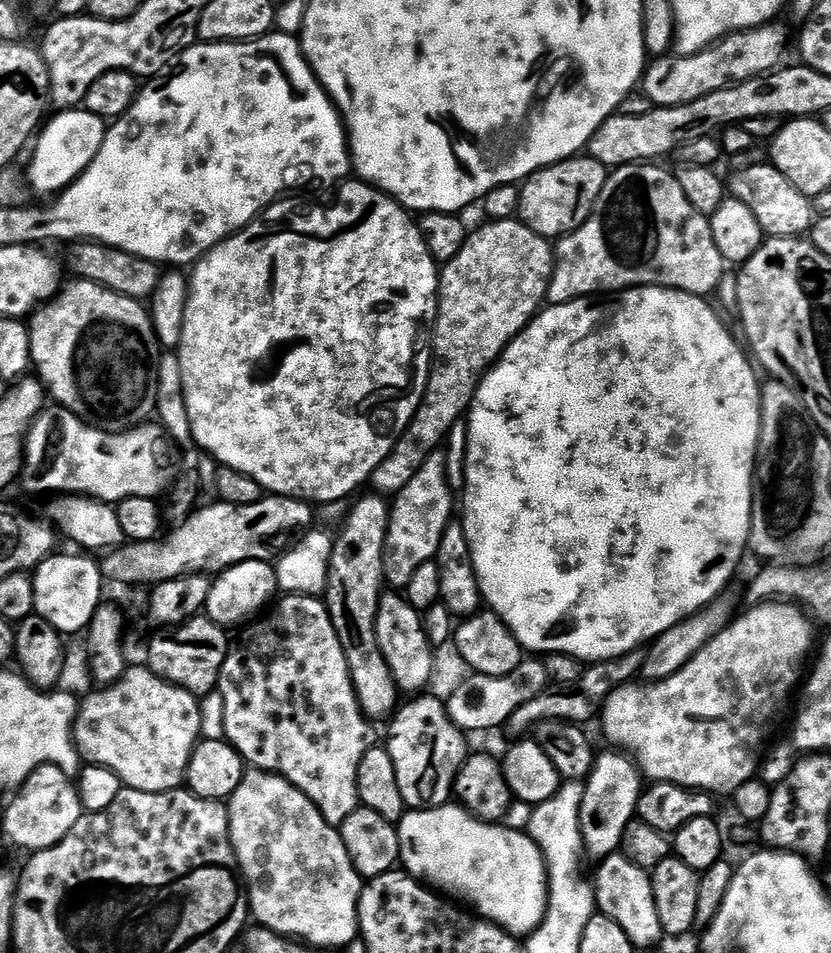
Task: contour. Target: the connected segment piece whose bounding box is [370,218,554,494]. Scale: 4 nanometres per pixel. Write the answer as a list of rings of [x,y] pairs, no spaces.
[[[488,220],[477,232],[469,231],[458,254],[443,265],[440,272],[440,291],[436,301],[436,322],[430,332],[430,352],[434,359],[430,364],[428,385],[422,389],[420,409],[408,423],[404,435],[392,447],[392,452],[372,472],[370,484],[377,493],[395,494],[403,490],[406,482],[423,466],[425,460],[444,440],[444,435],[472,406],[476,389],[482,377],[489,371],[508,347],[509,342],[523,330],[541,311],[548,300],[548,287],[552,281],[554,248],[549,237],[534,234],[523,220]]]

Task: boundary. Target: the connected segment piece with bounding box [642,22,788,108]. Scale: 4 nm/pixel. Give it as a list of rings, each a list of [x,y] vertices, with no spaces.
[[[765,22],[752,28],[741,28],[720,37],[714,44],[701,48],[699,52],[682,56],[669,54],[657,56],[645,67],[642,91],[658,108],[682,106],[694,102],[714,90],[728,88],[743,80],[771,72],[781,63],[784,47],[788,44],[788,28],[777,22]]]

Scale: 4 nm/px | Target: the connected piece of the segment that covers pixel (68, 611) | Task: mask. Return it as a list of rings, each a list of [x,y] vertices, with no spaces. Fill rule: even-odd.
[[[53,554],[31,573],[34,586],[35,615],[41,616],[60,634],[66,632],[83,633],[91,622],[95,610],[102,603],[100,591],[106,587],[106,581],[100,571],[100,565],[91,555],[60,556]]]

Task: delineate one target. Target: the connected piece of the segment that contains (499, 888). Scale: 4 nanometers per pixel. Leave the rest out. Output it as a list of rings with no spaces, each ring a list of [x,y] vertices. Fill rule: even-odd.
[[[452,802],[405,811],[396,829],[400,847],[399,863],[409,876],[423,882],[437,893],[457,901],[465,900],[469,904],[467,907],[489,924],[496,924],[513,934],[528,934],[537,927],[544,914],[548,880],[543,854],[527,831],[515,832],[512,828],[500,827],[504,826],[471,816],[464,808]]]

